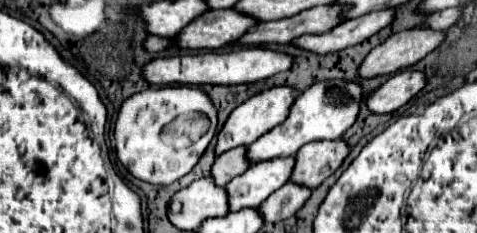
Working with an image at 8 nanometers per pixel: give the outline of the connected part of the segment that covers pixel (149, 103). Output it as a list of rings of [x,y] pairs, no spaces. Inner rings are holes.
[[[189,85],[149,87],[123,101],[115,123],[115,149],[117,149],[119,161],[133,177],[147,181],[151,185],[171,185],[173,181],[181,179],[197,165],[207,145],[211,143],[215,129],[217,129],[217,109],[213,105],[213,99],[201,87],[195,87],[195,85],[193,87]],[[183,111],[207,111],[211,127],[197,143],[181,145],[181,149],[177,149],[165,143],[165,135],[161,135],[161,131],[167,123],[171,123]]]

